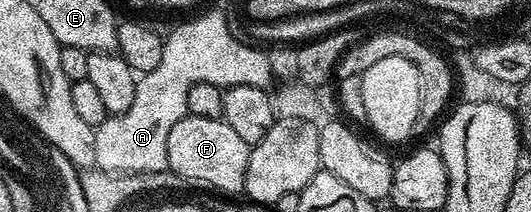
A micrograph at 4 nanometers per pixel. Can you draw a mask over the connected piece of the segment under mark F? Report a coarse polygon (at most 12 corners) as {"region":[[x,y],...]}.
{"region":[[185,116],[168,171],[217,194],[245,191],[250,144],[225,120]]}

